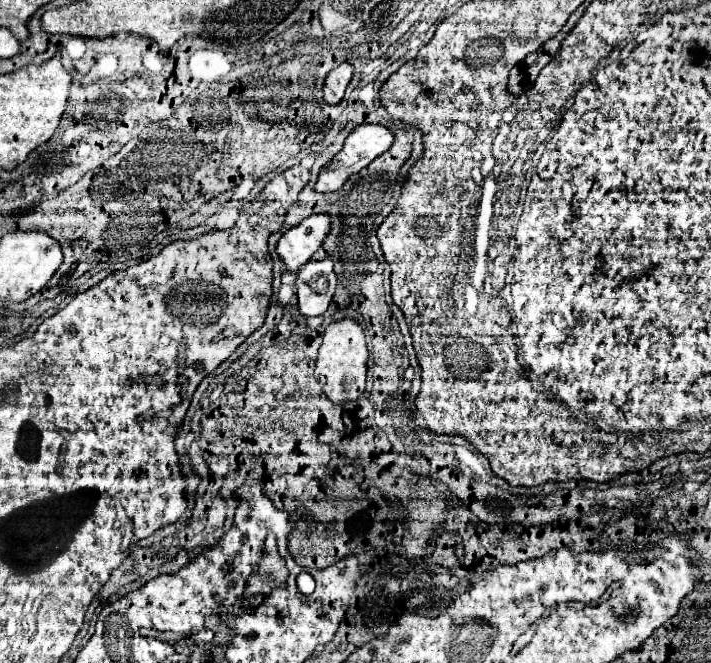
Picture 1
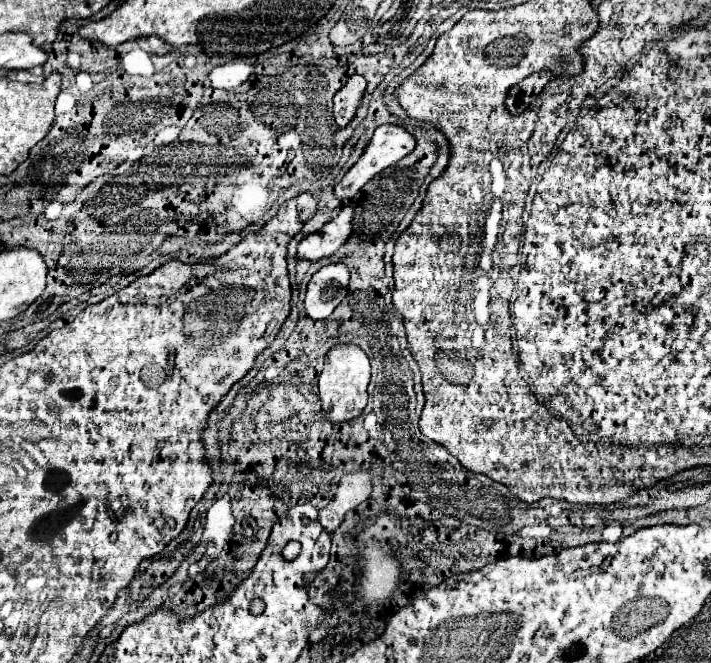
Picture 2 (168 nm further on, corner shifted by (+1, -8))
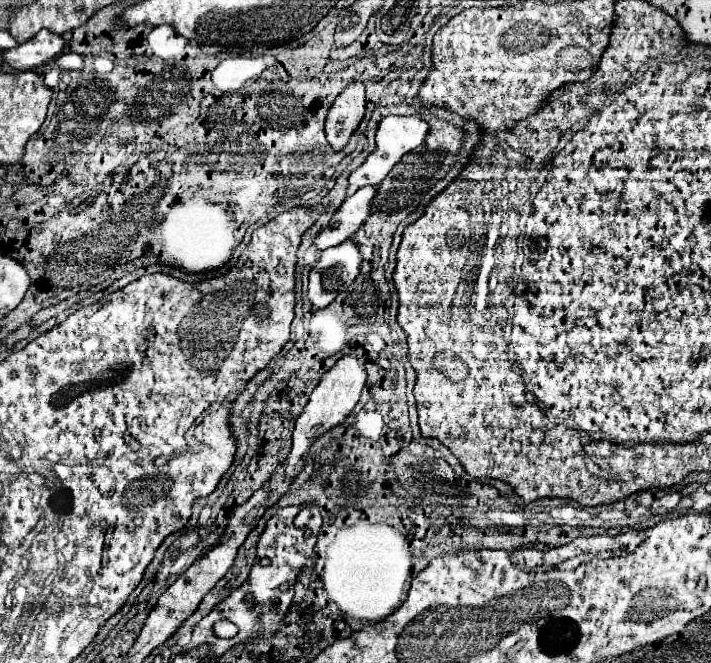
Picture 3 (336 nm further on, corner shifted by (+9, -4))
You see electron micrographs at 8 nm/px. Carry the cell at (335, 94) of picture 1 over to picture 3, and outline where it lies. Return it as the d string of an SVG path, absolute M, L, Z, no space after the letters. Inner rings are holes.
M350 82L340 92L340 96L336 96L326 116L326 138L334 150L344 148L344 144L364 118L364 108L366 100L362 82Z

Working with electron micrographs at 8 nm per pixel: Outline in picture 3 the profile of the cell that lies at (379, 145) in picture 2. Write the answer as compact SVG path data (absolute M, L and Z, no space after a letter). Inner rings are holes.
M386 116L376 130L376 150L366 156L366 160L350 174L348 182L352 190L358 190L362 186L376 186L384 180L384 176L392 170L392 166L408 152L418 148L428 132L428 122L420 116Z

